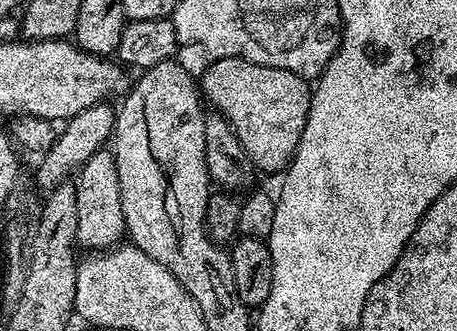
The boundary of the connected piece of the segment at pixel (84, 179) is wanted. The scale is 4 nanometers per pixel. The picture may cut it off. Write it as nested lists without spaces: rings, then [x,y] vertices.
[[[103,149],[92,153],[84,166],[77,168],[78,179],[73,180],[76,189],[76,237],[79,248],[87,247],[90,253],[101,253],[113,248],[118,238],[126,235],[124,209],[120,201],[120,181],[114,160],[114,152]]]

